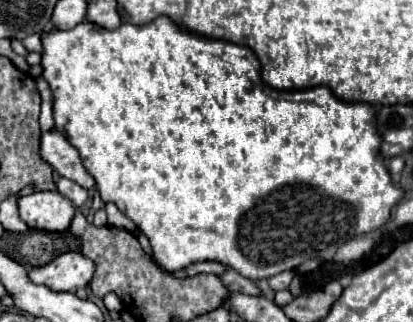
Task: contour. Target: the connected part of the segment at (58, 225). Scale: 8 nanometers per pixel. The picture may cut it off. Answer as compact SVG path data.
M33 192L19 198L19 212L29 228L67 232L77 208L59 192Z

